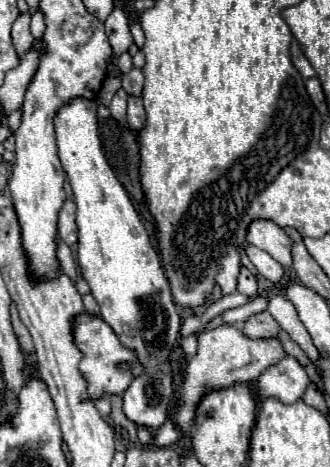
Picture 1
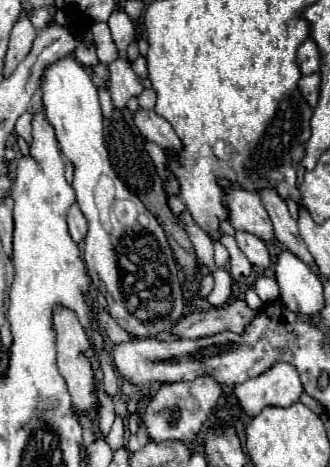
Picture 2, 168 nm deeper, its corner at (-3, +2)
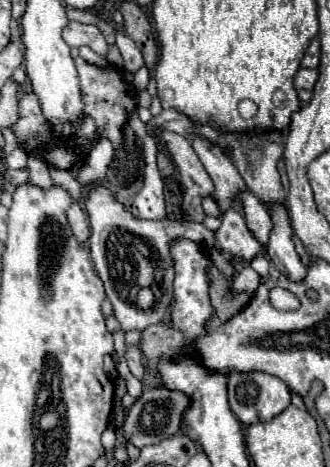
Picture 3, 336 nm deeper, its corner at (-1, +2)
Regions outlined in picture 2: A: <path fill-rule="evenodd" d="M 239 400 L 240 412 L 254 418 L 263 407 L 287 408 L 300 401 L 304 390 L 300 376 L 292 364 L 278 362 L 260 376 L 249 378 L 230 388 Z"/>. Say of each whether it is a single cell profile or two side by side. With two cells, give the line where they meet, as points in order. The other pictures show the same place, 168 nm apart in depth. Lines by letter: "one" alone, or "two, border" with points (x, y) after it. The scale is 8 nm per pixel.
A: one

